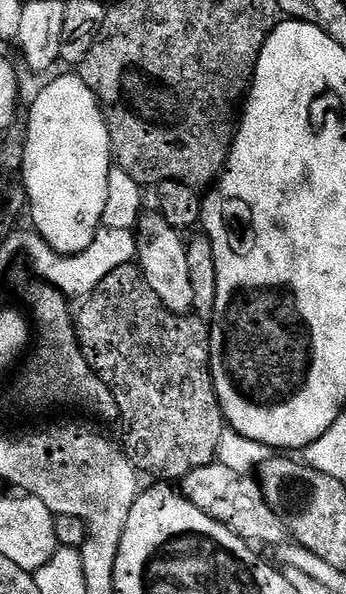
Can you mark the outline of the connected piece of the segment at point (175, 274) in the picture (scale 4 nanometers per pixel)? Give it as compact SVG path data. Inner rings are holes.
M148 209L140 216L138 238L136 241L136 259L141 273L146 277L146 285L158 293L158 301L166 305L176 315L186 315L194 305L194 288L190 286L190 272L185 236L173 229L160 215L159 210Z

